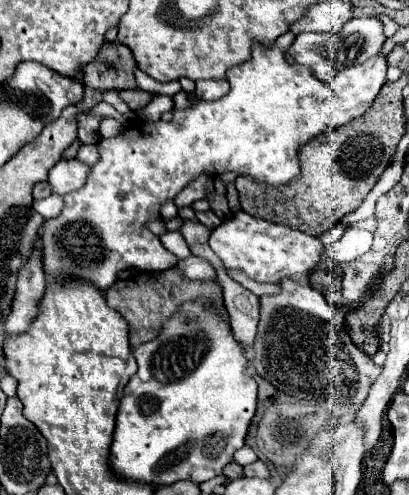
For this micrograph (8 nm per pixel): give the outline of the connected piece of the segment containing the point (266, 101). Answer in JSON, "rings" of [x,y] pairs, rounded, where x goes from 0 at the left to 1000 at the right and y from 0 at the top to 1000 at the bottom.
{"rings":[[[711,63],[689,69],[665,93],[645,97],[641,89],[626,89],[616,97],[616,117],[597,129],[577,129],[567,133],[557,145],[553,145],[553,158],[562,166],[562,186],[553,194],[543,194],[538,202],[484,202],[474,206],[465,218],[450,218],[450,222],[425,222],[425,238],[416,246],[401,246],[401,242],[381,242],[381,246],[352,246],[342,255],[328,255],[328,259],[308,259],[298,271],[289,271],[284,279],[244,279],[240,283],[240,327],[220,335],[220,347],[215,347],[215,360],[205,368],[200,380],[181,384],[181,388],[166,388],[156,396],[156,420],[152,420],[152,432],[142,440],[122,440],[108,448],[103,457],[103,533],[108,533],[108,549],[117,558],[127,558],[127,566],[137,570],[176,570],[176,566],[205,566],[205,570],[220,570],[230,574],[240,586],[259,590],[293,558],[293,549],[303,549],[311,541],[330,541],[337,545],[352,545],[352,549],[381,549],[411,545],[411,541],[425,541],[435,521],[411,509],[391,481],[377,477],[367,465],[362,465],[362,448],[377,444],[377,440],[391,440],[391,420],[425,404],[430,392],[440,384],[450,384],[469,364],[479,364],[484,356],[528,356],[533,347],[548,352],[548,347],[577,347],[582,356],[611,356],[626,372],[636,376],[689,376],[689,372],[704,372],[709,364],[719,364],[729,352],[733,352],[733,323],[729,323],[729,307],[738,299],[738,291],[753,291],[768,275],[778,275],[782,267],[792,263],[807,263],[807,259],[826,259],[846,246],[861,246],[870,238],[880,238],[914,206],[914,198],[924,194],[929,178],[944,170],[944,141],[949,141],[949,113],[934,113],[934,109],[919,109],[910,113],[905,121],[895,121],[890,129],[861,129],[851,137],[841,137],[812,166],[787,166],[778,162],[758,137],[743,137],[733,129],[709,129],[699,125],[699,113],[704,97],[714,91],[724,71]]]}

